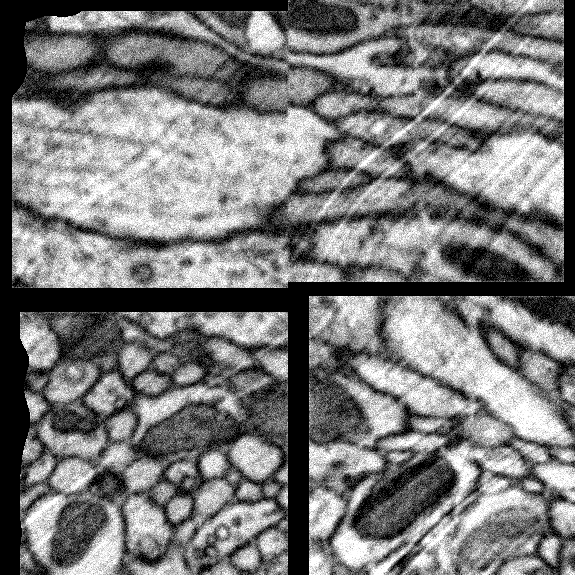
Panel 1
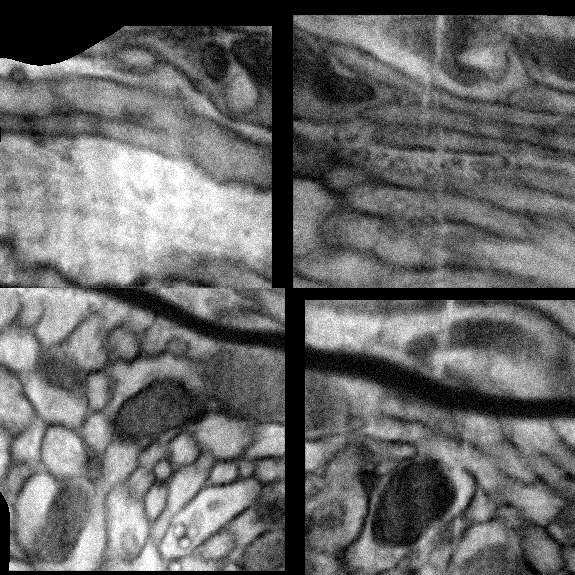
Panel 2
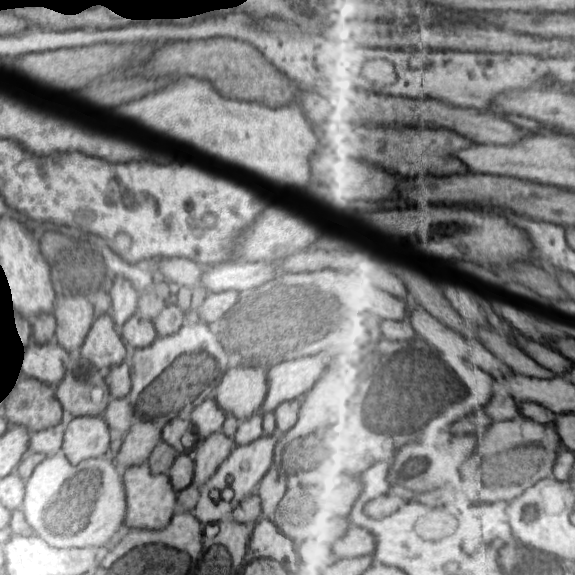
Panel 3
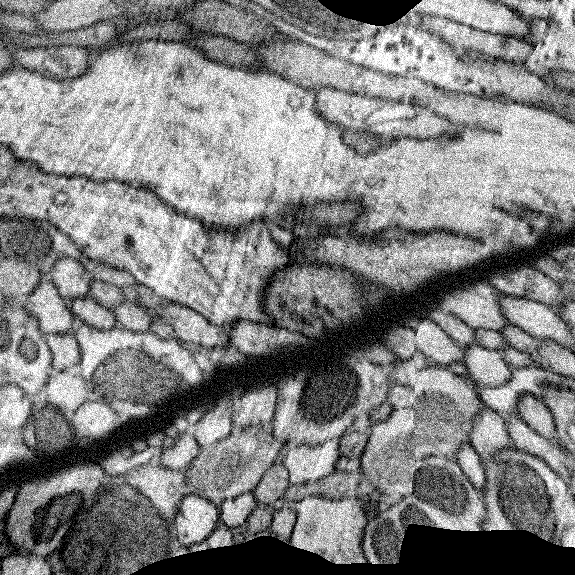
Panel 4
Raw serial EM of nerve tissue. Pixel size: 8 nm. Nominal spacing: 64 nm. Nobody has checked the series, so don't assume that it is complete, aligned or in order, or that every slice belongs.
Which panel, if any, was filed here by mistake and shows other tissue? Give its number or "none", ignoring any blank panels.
none

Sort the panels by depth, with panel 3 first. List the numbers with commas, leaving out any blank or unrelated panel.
3, 2, 1, 4

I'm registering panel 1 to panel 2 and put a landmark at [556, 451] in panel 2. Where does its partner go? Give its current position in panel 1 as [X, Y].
[561, 438]

